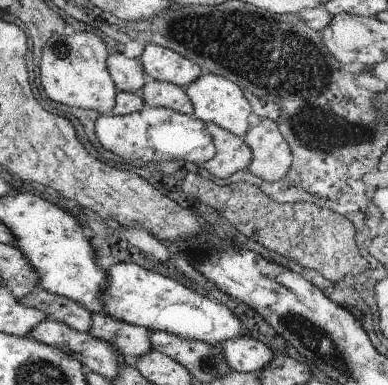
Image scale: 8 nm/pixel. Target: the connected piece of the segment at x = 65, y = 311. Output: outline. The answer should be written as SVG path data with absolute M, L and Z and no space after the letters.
M36 287L28 296L19 298L18 302L44 312L49 320L64 322L78 332L89 333L92 326L93 313L80 306L70 298L51 294L41 287Z

